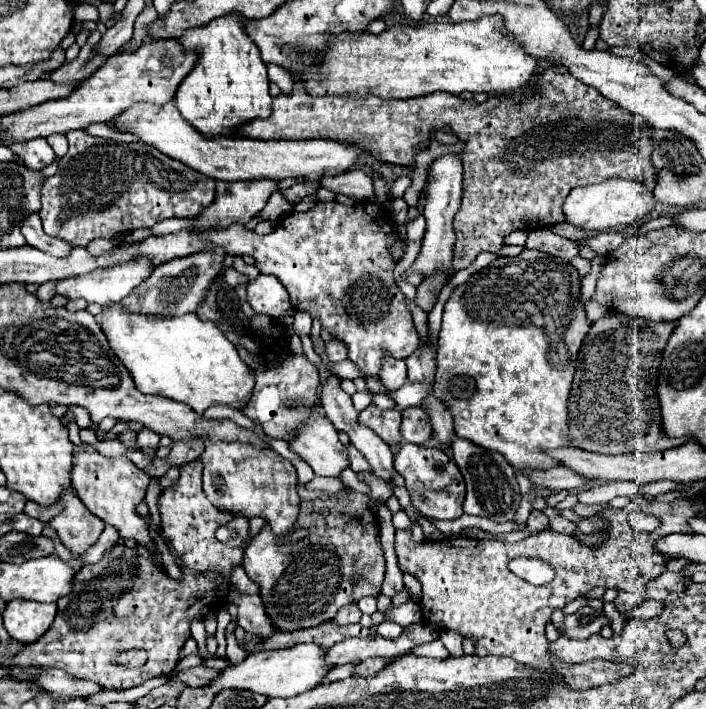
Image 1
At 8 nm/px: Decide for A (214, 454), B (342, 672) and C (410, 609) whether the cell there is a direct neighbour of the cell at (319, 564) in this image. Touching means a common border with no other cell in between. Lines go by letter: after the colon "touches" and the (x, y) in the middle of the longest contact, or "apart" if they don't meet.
A: touches (298, 515)
B: apart
C: apart

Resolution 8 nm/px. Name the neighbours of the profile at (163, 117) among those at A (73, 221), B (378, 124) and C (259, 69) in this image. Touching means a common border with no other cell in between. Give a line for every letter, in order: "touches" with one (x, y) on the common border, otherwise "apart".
A: touches (178, 160)
B: touches (303, 139)
C: touches (195, 128)

